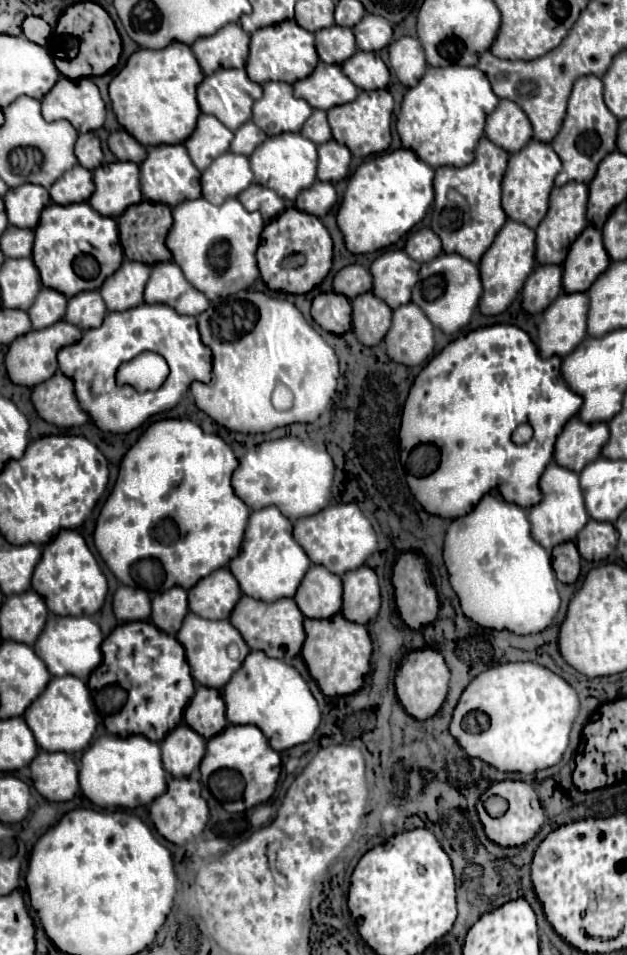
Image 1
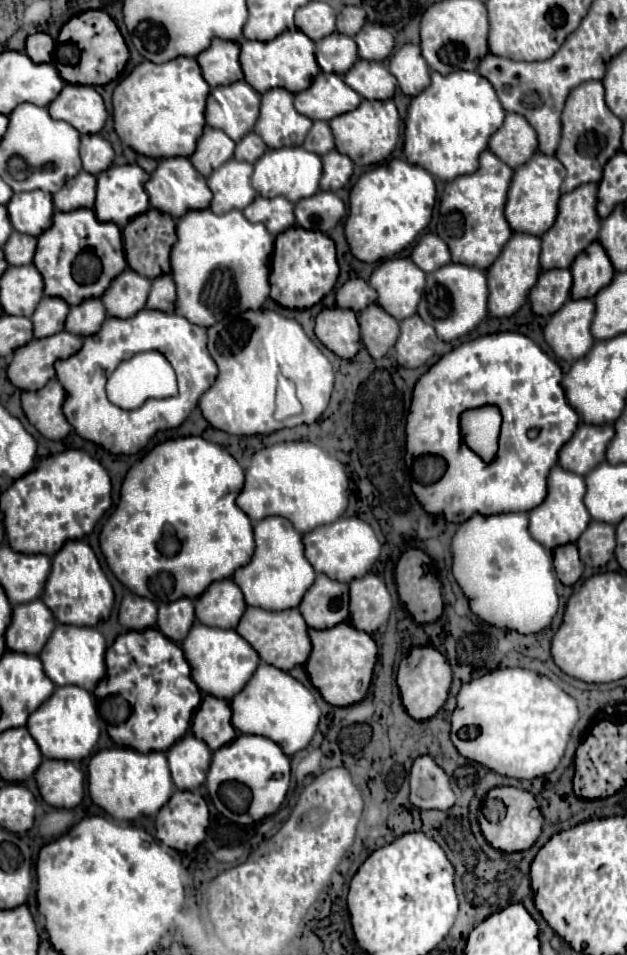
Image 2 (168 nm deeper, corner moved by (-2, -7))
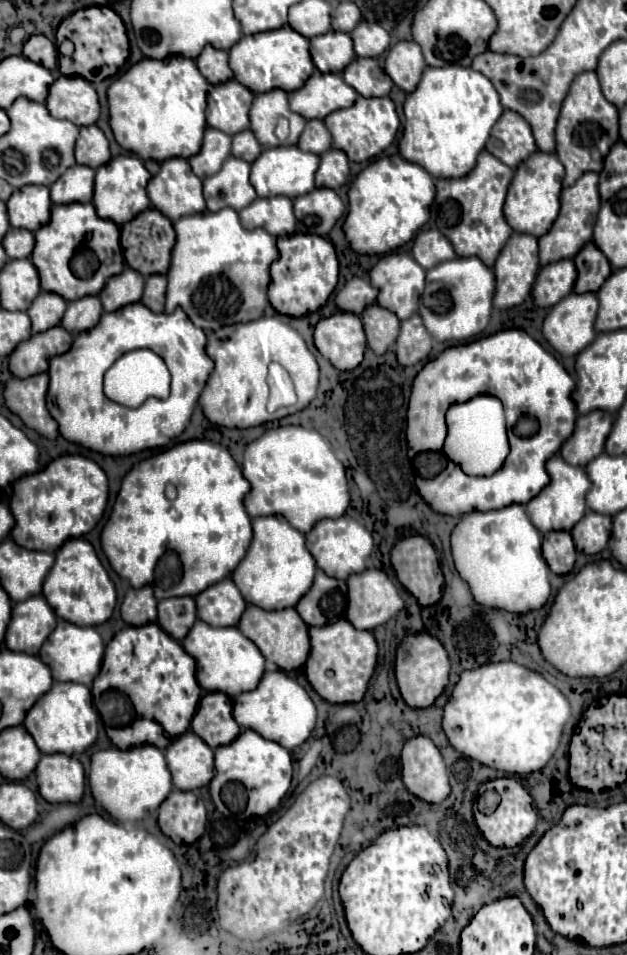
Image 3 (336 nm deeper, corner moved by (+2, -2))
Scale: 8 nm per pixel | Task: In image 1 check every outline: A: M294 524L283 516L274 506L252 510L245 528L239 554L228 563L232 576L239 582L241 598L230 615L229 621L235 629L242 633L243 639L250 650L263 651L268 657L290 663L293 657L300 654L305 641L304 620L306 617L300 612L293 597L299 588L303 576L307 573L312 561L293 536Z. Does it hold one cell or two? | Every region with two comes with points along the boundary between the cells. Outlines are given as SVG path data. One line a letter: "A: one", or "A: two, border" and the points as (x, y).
A: two, border (242, 594), (244, 593), (255, 599), (266, 601), (284, 597), (292, 598)

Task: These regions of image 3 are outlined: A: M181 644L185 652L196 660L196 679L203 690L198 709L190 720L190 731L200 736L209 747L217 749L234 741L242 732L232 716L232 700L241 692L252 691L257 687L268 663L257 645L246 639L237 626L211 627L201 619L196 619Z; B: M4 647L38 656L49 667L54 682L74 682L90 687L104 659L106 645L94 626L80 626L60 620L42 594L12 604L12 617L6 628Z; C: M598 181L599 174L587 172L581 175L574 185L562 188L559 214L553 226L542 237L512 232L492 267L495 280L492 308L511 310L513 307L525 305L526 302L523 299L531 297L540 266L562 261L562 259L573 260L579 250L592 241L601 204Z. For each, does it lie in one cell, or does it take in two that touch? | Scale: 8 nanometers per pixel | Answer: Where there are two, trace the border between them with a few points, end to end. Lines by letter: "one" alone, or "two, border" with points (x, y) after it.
A: two, border (203, 692), (218, 691), (232, 699)
B: two, border (58, 618), (47, 638), (41, 644), (37, 652), (38, 655)
C: two, border (538, 238), (537, 255), (540, 265)

